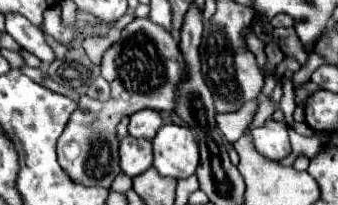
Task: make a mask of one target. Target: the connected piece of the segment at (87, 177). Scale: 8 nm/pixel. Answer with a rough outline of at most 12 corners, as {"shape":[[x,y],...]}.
{"shape":[[134,19],[102,59],[106,103],[82,99],[58,163],[82,185],[120,173],[116,125],[172,111],[184,61]]}

